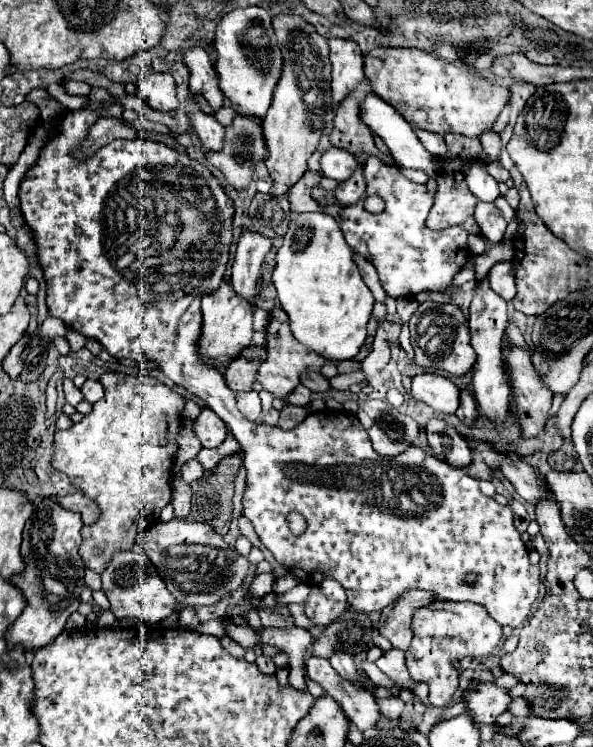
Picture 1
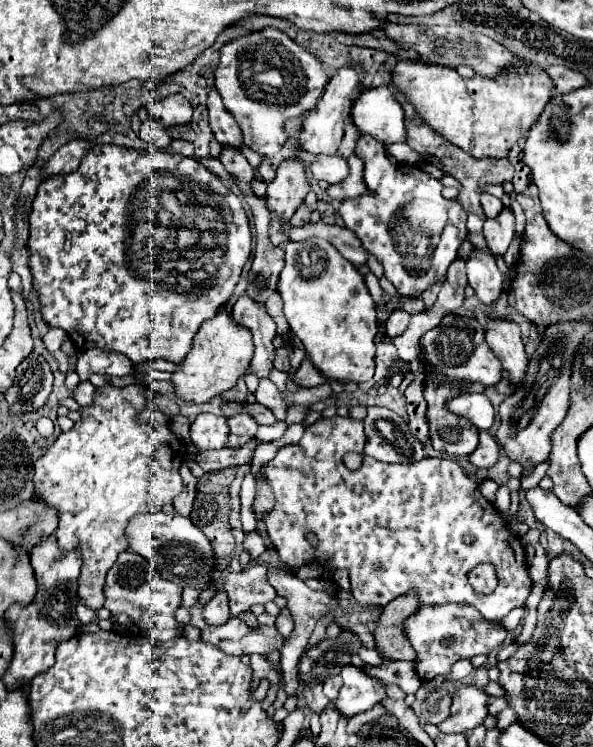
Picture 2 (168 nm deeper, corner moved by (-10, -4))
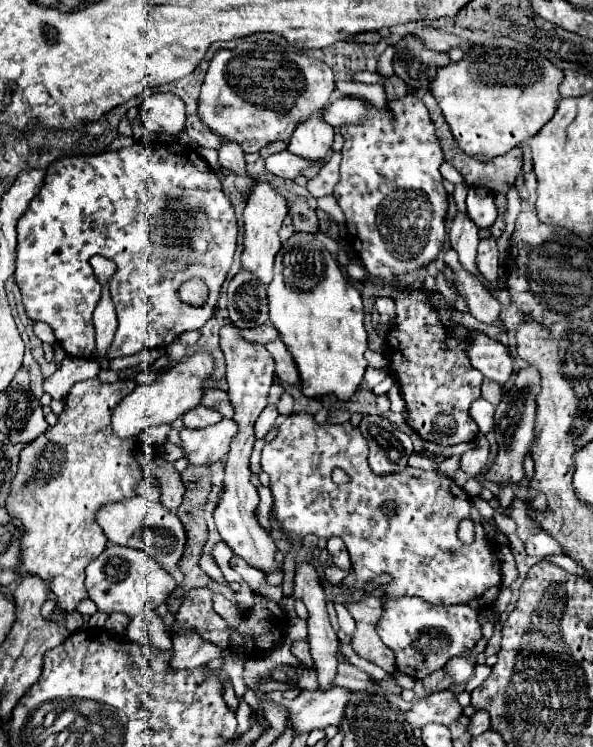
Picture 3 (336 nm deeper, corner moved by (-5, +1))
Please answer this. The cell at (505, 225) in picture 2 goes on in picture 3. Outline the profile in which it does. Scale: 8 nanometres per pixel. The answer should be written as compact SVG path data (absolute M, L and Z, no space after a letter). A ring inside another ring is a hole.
M485 238L479 242L479 256L477 256L477 266L479 272L489 280L497 280L497 270L499 270L499 250L497 250L497 238Z

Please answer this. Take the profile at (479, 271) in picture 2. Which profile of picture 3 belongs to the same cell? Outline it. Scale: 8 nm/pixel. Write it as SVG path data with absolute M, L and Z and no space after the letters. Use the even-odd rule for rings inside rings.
M457 214L453 220L453 226L449 230L451 248L459 254L461 266L473 274L479 276L479 270L475 268L475 256L477 256L477 244L479 244L479 228L469 220L469 216Z

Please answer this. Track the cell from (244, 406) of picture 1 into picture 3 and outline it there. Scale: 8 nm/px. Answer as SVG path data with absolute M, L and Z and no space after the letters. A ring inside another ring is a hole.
M223 418L221 422L207 426L203 430L191 430L183 428L181 430L181 440L183 440L183 452L185 458L193 466L205 466L221 460L227 456L227 450L231 446L231 438L237 434L237 422Z

